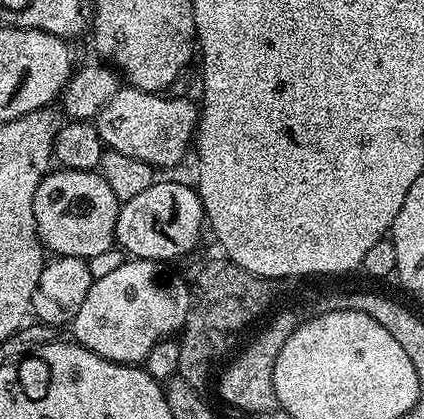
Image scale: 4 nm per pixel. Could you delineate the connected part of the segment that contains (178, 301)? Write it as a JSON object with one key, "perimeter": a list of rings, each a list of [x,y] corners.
{"perimeter":[[[128,258],[113,273],[92,282],[89,293],[77,309],[77,317],[69,325],[74,342],[80,347],[97,353],[97,357],[105,357],[114,363],[142,364],[149,357],[155,343],[162,339],[172,338],[176,333],[182,332],[187,325],[187,318],[193,310],[193,291],[179,275],[166,271],[162,262],[153,259]]]}

